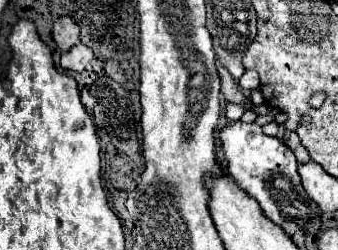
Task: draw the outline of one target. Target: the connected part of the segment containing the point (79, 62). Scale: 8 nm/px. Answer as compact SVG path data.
M79 43L79 45L75 45L73 49L69 49L67 53L61 55L59 65L67 71L79 71L81 73L83 69L87 69L87 65L93 61L93 57L95 57L93 51L87 45Z

